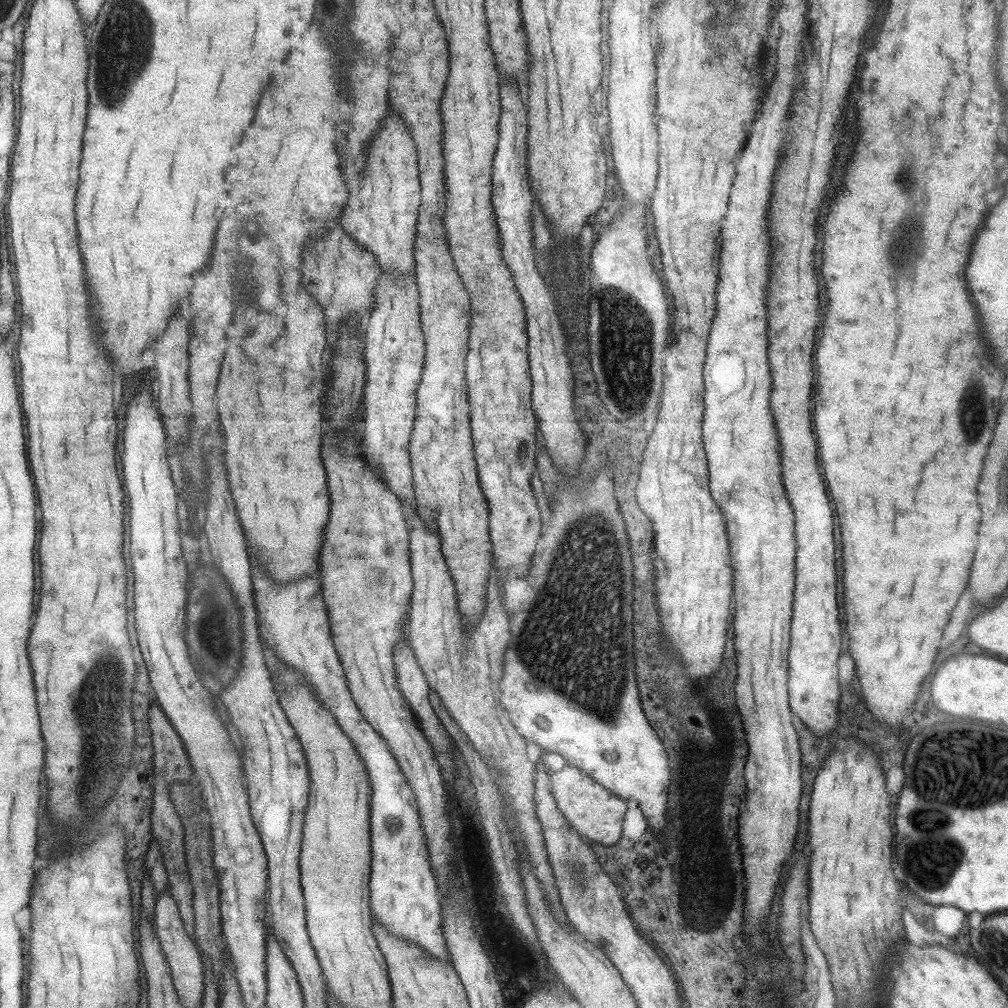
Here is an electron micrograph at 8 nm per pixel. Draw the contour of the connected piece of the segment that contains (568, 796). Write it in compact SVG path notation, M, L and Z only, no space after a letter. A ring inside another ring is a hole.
M565 762L559 771L548 777L548 780L557 808L585 842L597 842L607 847L620 840L626 801L597 784L588 774L571 763Z

